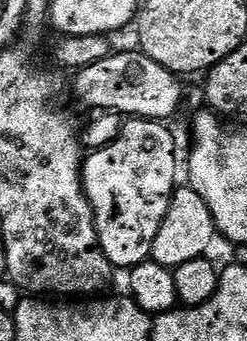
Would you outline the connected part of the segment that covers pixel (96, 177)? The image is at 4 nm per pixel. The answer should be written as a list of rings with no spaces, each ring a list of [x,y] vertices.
[[[132,118],[124,121],[115,142],[88,153],[83,163],[83,187],[95,216],[100,248],[115,268],[130,268],[151,258],[153,240],[169,212],[171,198],[177,189],[175,150],[171,147],[175,138],[165,127],[163,122],[152,122],[150,118]]]

